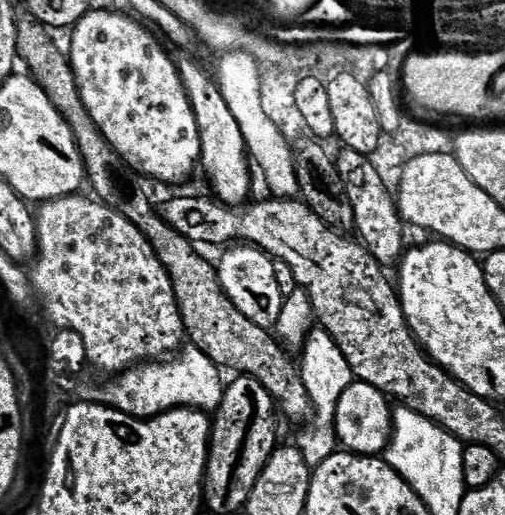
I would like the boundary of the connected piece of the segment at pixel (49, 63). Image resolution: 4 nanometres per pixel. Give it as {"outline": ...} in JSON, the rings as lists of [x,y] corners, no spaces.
{"outline":[[[22,16],[18,18],[16,28],[16,44],[21,65],[28,71],[31,78],[56,104],[60,116],[72,128],[72,136],[80,148],[80,156],[86,165],[86,182],[91,186],[93,197],[120,212],[152,244],[160,264],[168,272],[172,280],[174,295],[180,308],[180,316],[184,320],[189,345],[195,346],[213,360],[215,365],[227,370],[236,370],[239,375],[254,377],[268,390],[274,398],[277,409],[287,414],[294,422],[305,423],[314,414],[313,402],[308,396],[308,389],[302,379],[299,363],[289,358],[287,347],[269,329],[252,324],[248,317],[233,304],[218,279],[215,263],[209,262],[195,243],[189,242],[176,228],[166,223],[161,213],[154,211],[154,194],[150,191],[151,183],[142,176],[128,175],[122,157],[106,142],[106,137],[96,128],[96,120],[88,116],[88,108],[84,108],[84,100],[80,96],[80,88],[76,84],[76,76],[70,67],[69,57],[58,51],[54,43],[55,35],[35,18]]]}

